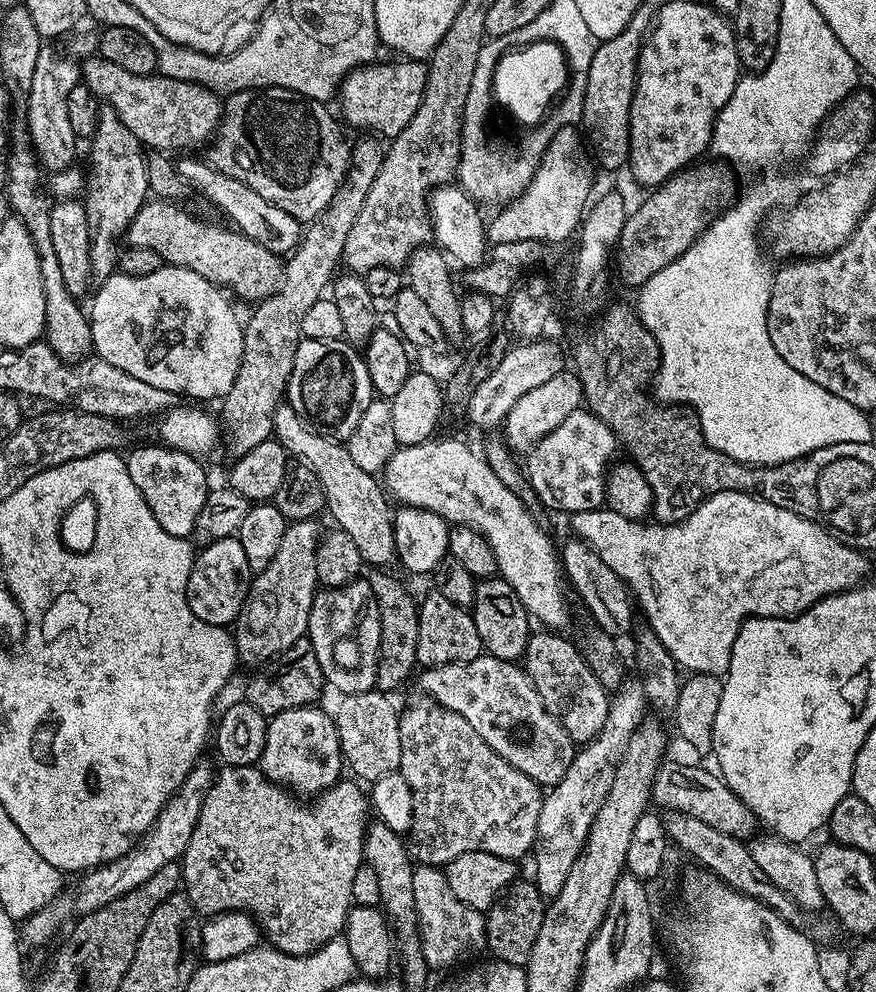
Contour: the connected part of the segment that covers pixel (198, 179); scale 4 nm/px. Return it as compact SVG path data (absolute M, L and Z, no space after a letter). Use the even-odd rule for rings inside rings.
M200 162L192 168L192 180L200 187L200 192L208 200L213 200L230 219L235 227L245 236L254 239L267 251L275 254L295 253L300 247L302 239L301 221L295 219L286 210L279 208L277 204L270 204L266 198L262 198L248 185L226 173L217 172L207 162ZM301 228L301 232L300 232Z

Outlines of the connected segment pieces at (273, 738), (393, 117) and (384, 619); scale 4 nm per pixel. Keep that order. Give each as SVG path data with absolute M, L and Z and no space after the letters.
M320 706L282 710L282 714L273 716L267 721L265 748L258 761L258 767L269 782L289 793L295 794L294 792L297 792L300 796L315 798L320 793L328 791L333 784L341 779L340 766L342 770L342 753L340 739L336 734L336 725L333 717L329 713L327 716Z
M404 58L399 62L401 64L388 67L380 64L381 62L363 65L357 68L351 79L343 85L343 119L349 125L368 128L364 130L371 130L381 137L394 138L415 118L420 104L424 101L424 92L428 89L430 68L427 63L419 60Z
M372 570L366 579L374 597L374 607L380 613L380 650L376 657L376 688L388 694L391 688L396 688L412 672L418 653L418 638L420 637L420 618L418 604L412 596L392 576L387 576L384 570Z

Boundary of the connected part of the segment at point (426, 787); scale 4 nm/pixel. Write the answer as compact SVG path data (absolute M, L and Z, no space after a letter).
M423 691L414 693L405 702L404 709L399 709L397 728L400 735L398 771L412 791L415 803L424 804L415 809L414 815L436 847L432 852L433 861L444 862L463 852L485 852L515 861L516 856L533 851L538 840L536 827L542 799L542 788L535 779L520 772L491 749L462 714Z

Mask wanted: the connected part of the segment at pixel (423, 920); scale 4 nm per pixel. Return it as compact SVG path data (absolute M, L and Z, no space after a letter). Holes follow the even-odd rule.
M431 863L413 867L416 928L420 931L420 949L429 969L444 968L459 956L472 952L486 940L486 920L481 912L463 904L450 890L443 871ZM436 867L436 868L431 868Z

